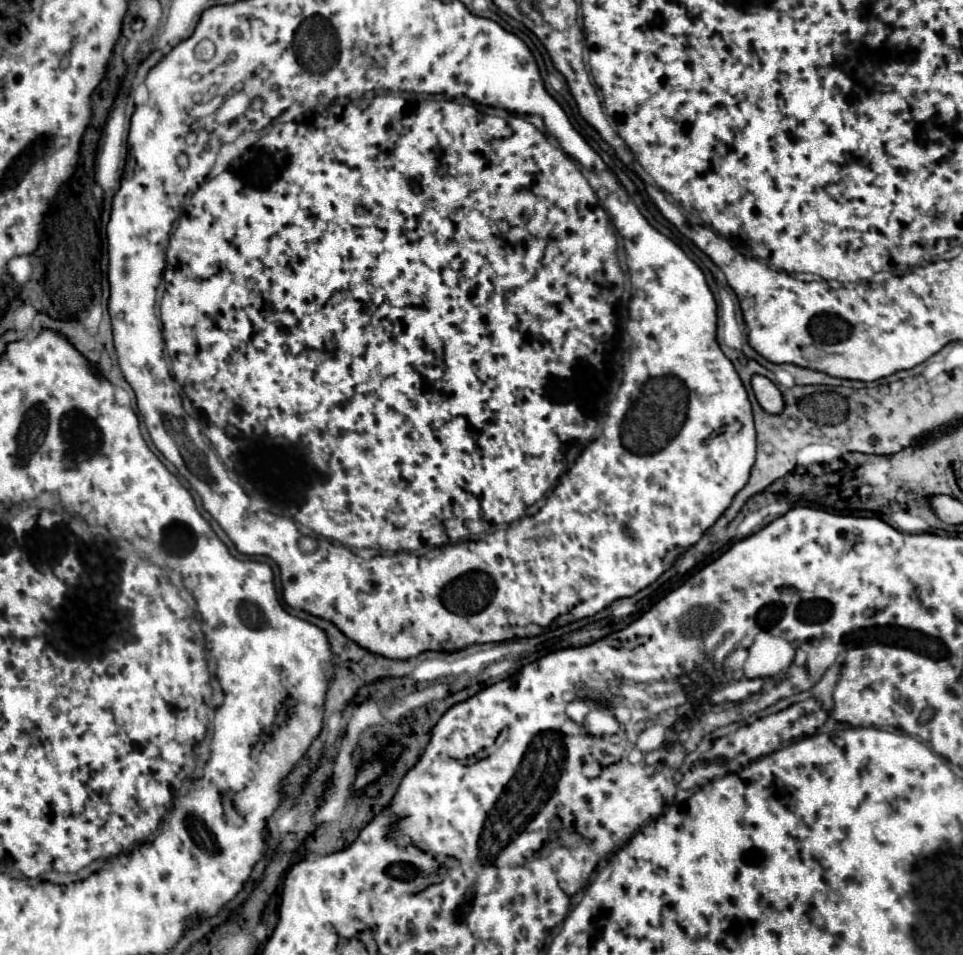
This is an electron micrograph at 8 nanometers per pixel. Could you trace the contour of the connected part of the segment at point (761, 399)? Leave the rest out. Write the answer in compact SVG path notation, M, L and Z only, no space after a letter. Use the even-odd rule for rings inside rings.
M753 376L751 380L753 392L757 396L757 402L761 404L761 408L769 414L779 414L783 410L783 398L779 388L765 376Z

